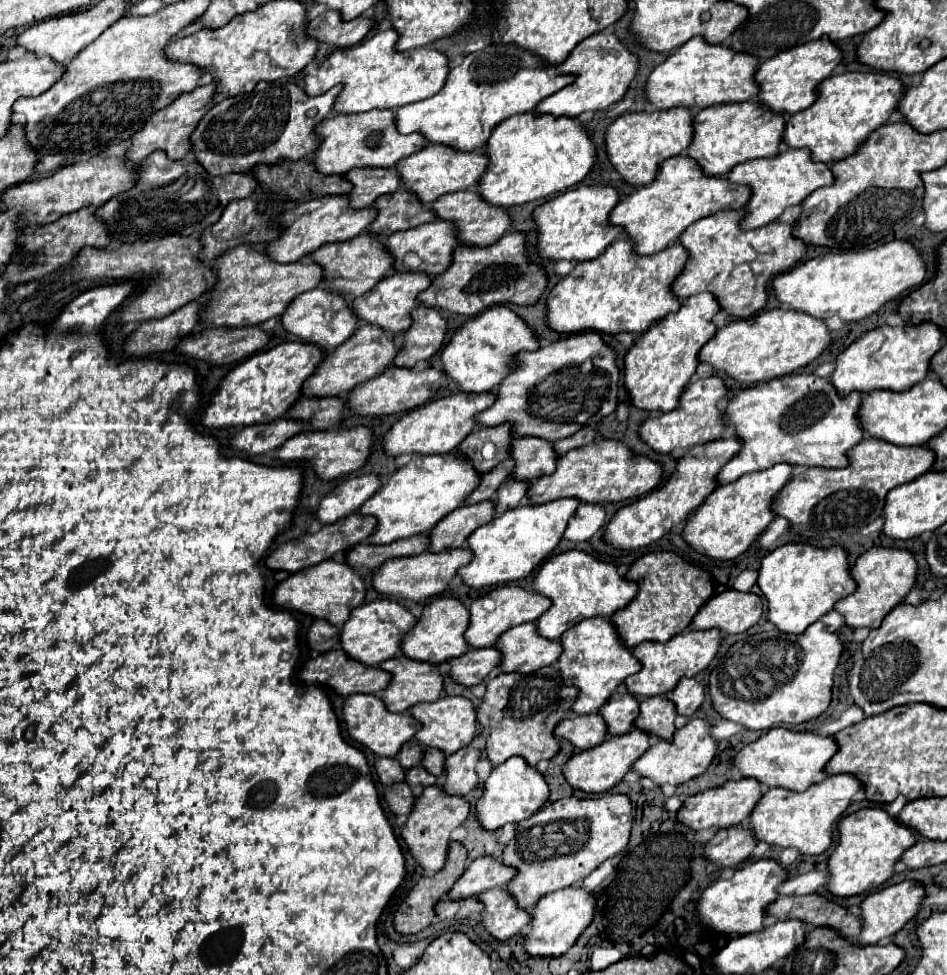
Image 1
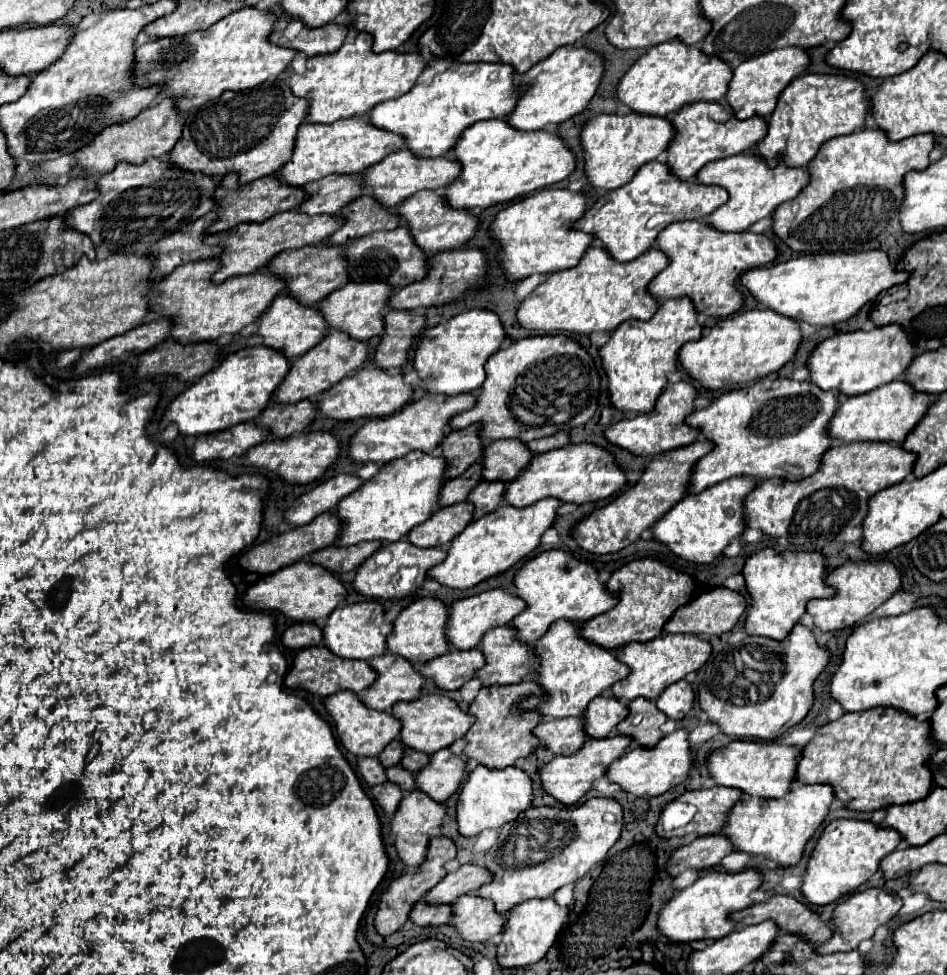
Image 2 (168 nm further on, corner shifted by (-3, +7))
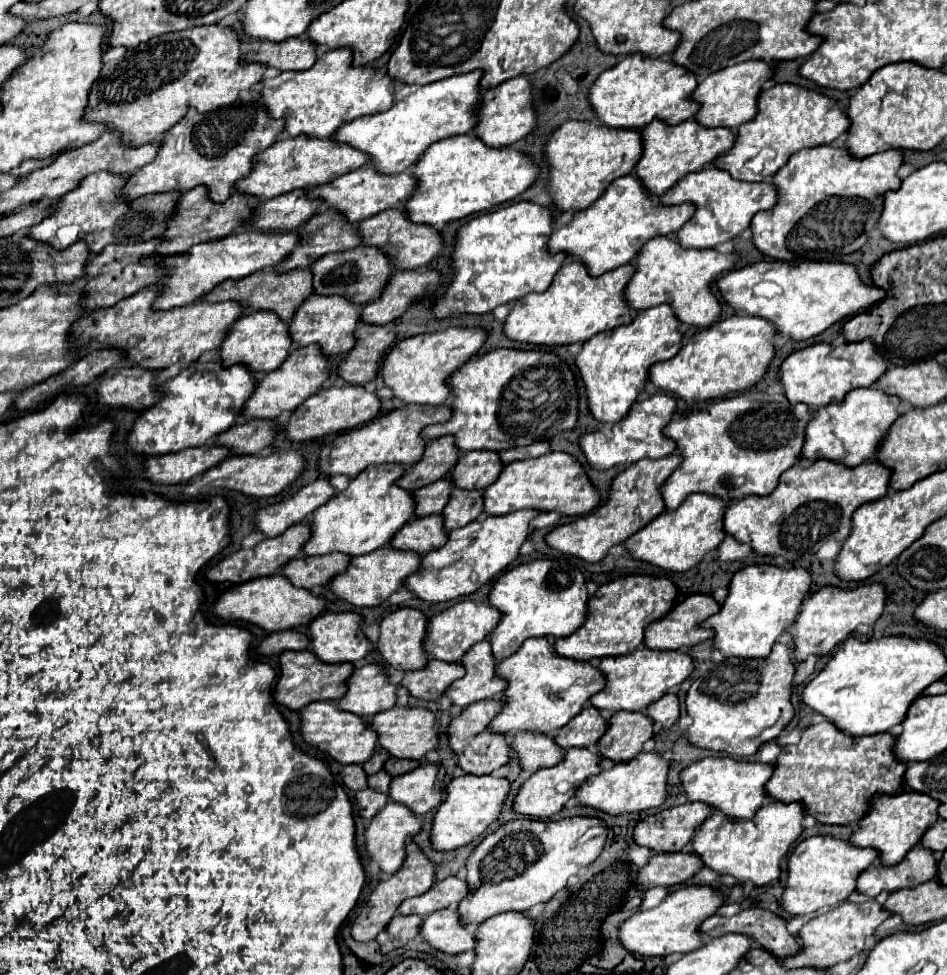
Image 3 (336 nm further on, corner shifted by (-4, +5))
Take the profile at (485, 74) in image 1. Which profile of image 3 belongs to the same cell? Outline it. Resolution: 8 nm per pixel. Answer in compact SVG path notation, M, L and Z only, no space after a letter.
M471 71L467 75L453 75L449 79L423 85L415 93L407 95L403 101L395 103L389 111L371 117L359 117L355 121L349 121L347 125L341 125L333 133L333 139L343 145L353 145L353 149L359 149L369 155L373 169L381 175L409 171L423 155L423 151L435 141L453 135L473 133L473 125L477 123L473 109L481 101L481 75L481 71Z

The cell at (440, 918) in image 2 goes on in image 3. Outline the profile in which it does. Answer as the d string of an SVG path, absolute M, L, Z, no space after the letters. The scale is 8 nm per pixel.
M395 915L385 931L389 933L389 939L395 943L395 947L403 947L407 941L419 935L419 923L419 915Z

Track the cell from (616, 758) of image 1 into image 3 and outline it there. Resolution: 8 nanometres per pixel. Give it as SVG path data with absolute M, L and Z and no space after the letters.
M567 749L563 753L563 761L557 763L555 767L547 767L547 769L539 769L537 773L533 773L517 791L517 795L513 797L513 811L531 817L531 819L545 819L551 817L555 813L559 813L563 809L563 805L571 799L571 795L575 795L577 787L589 777L589 775L597 775L599 769L599 761L601 757L597 757L595 753L591 753L589 749Z

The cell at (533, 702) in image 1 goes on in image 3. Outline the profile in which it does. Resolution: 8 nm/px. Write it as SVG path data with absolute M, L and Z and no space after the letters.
M491 699L491 701L477 701L467 705L461 715L457 715L449 727L447 727L447 737L449 737L449 747L457 755L457 765L467 773L467 775L491 775L493 769L499 769L509 761L511 749L507 747L509 743L505 741L503 735L495 735L487 731L487 725L491 719L499 713L499 707L503 701Z

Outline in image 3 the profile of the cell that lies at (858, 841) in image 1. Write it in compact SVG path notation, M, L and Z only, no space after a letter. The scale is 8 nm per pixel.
M809 837L805 841L801 841L795 851L789 855L787 861L787 883L783 889L783 895L779 899L779 905L783 911L787 911L789 915L807 915L807 913L817 913L823 909L823 905L827 907L835 907L839 903L843 903L853 891L855 891L855 881L857 877L877 859L877 851L875 849L861 849L861 847L853 847L847 841L841 839L833 839L833 837Z

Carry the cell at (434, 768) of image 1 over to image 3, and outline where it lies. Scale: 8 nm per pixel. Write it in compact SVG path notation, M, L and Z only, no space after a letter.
M387 759L387 763L383 763L383 769L385 769L391 777L409 773L409 771L415 769L415 767L419 767L419 761L411 761L411 759Z

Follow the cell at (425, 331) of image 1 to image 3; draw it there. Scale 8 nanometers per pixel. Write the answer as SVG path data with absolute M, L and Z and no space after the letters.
M359 323L355 329L355 347L339 365L339 377L349 385L365 385L375 379L377 367L383 355L391 347L395 333L391 325L365 325Z

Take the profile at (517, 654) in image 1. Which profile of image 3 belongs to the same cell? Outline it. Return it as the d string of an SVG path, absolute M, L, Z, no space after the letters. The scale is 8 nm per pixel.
M489 641L475 643L459 663L465 667L465 675L453 681L449 691L443 693L443 697L449 695L453 705L465 707L475 701L493 699L503 691L505 683L495 677L495 659Z

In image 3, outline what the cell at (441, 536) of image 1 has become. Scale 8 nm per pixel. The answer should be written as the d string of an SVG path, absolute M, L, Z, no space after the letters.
M431 515L431 517L419 517L403 525L399 533L389 541L389 547L399 551L413 551L417 555L429 553L433 549L439 549L445 545L447 533L443 529L443 517Z

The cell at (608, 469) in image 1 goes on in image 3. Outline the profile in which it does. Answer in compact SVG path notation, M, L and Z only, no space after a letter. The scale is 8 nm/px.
M547 453L537 459L511 461L499 475L501 477L493 485L483 489L483 511L487 515L507 515L519 509L535 509L575 517L585 515L599 505L597 489L591 485L577 459L567 453Z

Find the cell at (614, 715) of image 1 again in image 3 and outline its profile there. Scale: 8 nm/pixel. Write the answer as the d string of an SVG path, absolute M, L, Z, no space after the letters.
M585 707L579 717L571 719L571 725L565 725L559 729L559 733L553 735L553 741L561 749L569 747L593 747L603 733L607 731L607 719L601 715L599 709Z

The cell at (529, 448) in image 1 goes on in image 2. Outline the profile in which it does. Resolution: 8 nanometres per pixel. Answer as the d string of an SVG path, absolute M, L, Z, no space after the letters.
M520 439L492 441L484 449L482 477L486 481L514 481L522 471L526 471L532 457L534 451Z

